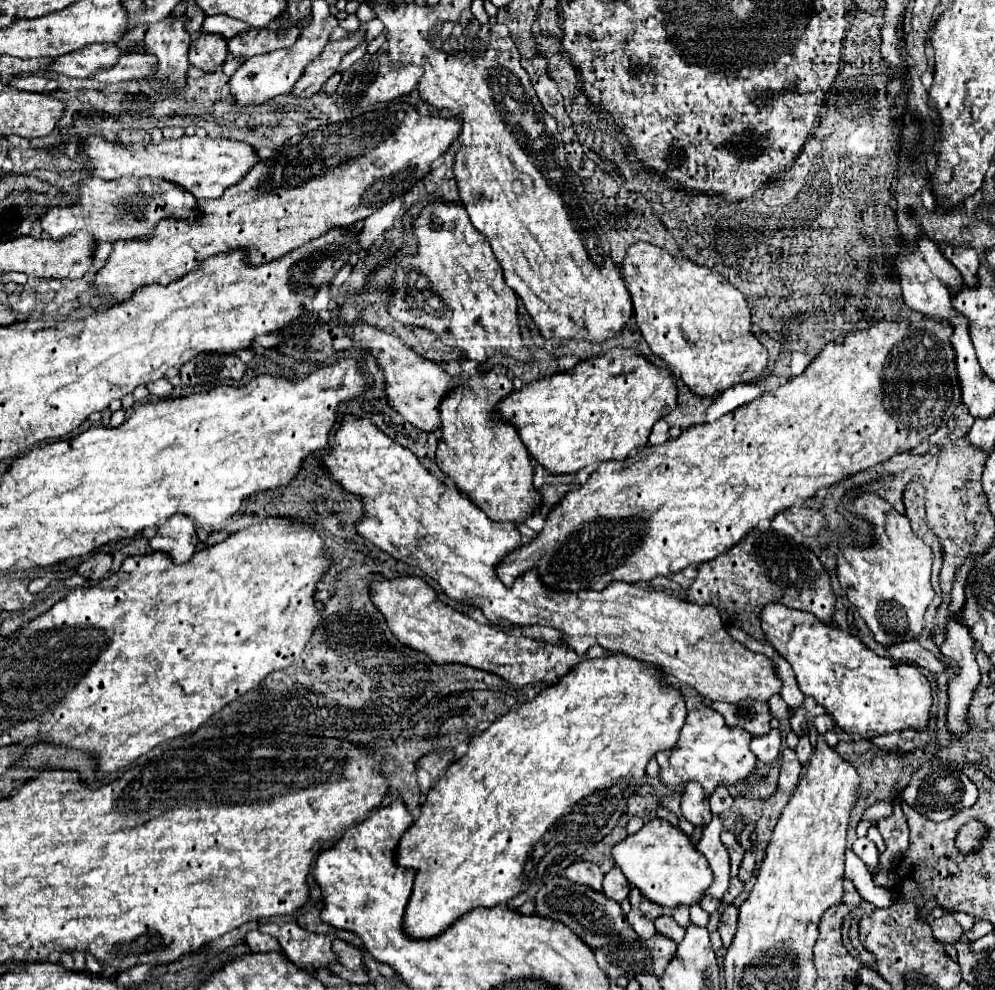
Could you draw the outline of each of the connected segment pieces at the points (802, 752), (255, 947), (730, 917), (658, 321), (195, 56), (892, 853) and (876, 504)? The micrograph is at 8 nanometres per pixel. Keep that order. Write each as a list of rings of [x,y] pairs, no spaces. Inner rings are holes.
[[[803,734],[803,736],[799,736],[799,744],[797,744],[797,756],[799,756],[799,762],[801,764],[805,764],[807,760],[809,760],[809,756],[811,756],[811,752],[813,752],[813,746],[811,746],[811,742],[809,742],[809,736],[807,734]]]
[[[253,930],[253,932],[247,932],[245,934],[245,944],[251,948],[251,952],[271,952],[271,950],[281,950],[279,942],[269,936],[269,934],[263,934],[259,930]]]
[[[729,906],[723,916],[721,916],[721,922],[719,922],[719,934],[721,934],[721,940],[723,940],[723,946],[727,948],[735,936],[735,930],[737,930],[737,914],[739,910],[735,906]]]
[[[649,242],[633,244],[621,264],[625,286],[633,298],[637,328],[657,358],[681,374],[681,380],[699,396],[715,396],[735,382],[749,382],[767,368],[767,350],[751,334],[751,314],[743,294],[719,272],[709,270],[689,258],[677,258]]]
[[[199,34],[189,46],[189,64],[203,70],[215,72],[227,58],[227,40],[219,34]]]
[[[893,802],[893,816],[877,822],[877,828],[887,844],[887,850],[879,858],[877,866],[867,866],[869,874],[877,874],[881,870],[893,868],[895,860],[899,860],[905,850],[909,848],[909,826],[905,820],[905,814],[899,810],[899,806]]]
[[[861,492],[845,508],[873,526],[875,542],[867,548],[845,546],[837,552],[839,584],[867,622],[875,642],[889,646],[893,642],[917,638],[923,628],[923,614],[935,596],[929,582],[933,564],[931,548],[913,534],[907,516],[899,514],[875,492]]]

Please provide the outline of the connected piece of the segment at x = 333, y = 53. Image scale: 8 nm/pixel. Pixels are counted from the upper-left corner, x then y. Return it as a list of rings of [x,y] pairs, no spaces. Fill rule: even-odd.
[[[343,40],[329,42],[323,48],[323,52],[305,66],[301,78],[291,88],[291,94],[297,96],[297,98],[301,98],[301,100],[307,100],[313,94],[317,94],[323,88],[323,84],[335,74],[337,66],[339,66],[339,62],[341,62],[341,58],[343,58],[343,54],[347,50],[349,48],[345,46]]]

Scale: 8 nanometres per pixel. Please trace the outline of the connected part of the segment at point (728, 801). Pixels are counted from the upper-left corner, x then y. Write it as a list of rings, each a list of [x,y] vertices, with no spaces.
[[[719,786],[712,794],[709,794],[709,804],[713,814],[723,814],[733,806],[733,796],[727,792],[725,786]]]

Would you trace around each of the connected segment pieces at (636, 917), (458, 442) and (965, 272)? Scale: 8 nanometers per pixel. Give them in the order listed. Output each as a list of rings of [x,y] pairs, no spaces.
[[[633,908],[633,910],[627,914],[627,920],[629,920],[629,924],[633,926],[633,930],[635,930],[641,938],[651,938],[651,936],[655,934],[653,922],[647,920],[639,908]]]
[[[501,366],[485,372],[483,378],[467,378],[451,388],[439,406],[441,438],[435,460],[489,518],[519,524],[539,508],[541,496],[533,488],[533,464],[517,430],[493,416],[497,402],[511,392],[513,384]]]
[[[947,246],[943,250],[943,256],[961,272],[963,282],[969,288],[977,286],[977,270],[979,270],[979,256],[973,248],[961,248],[961,246]]]

